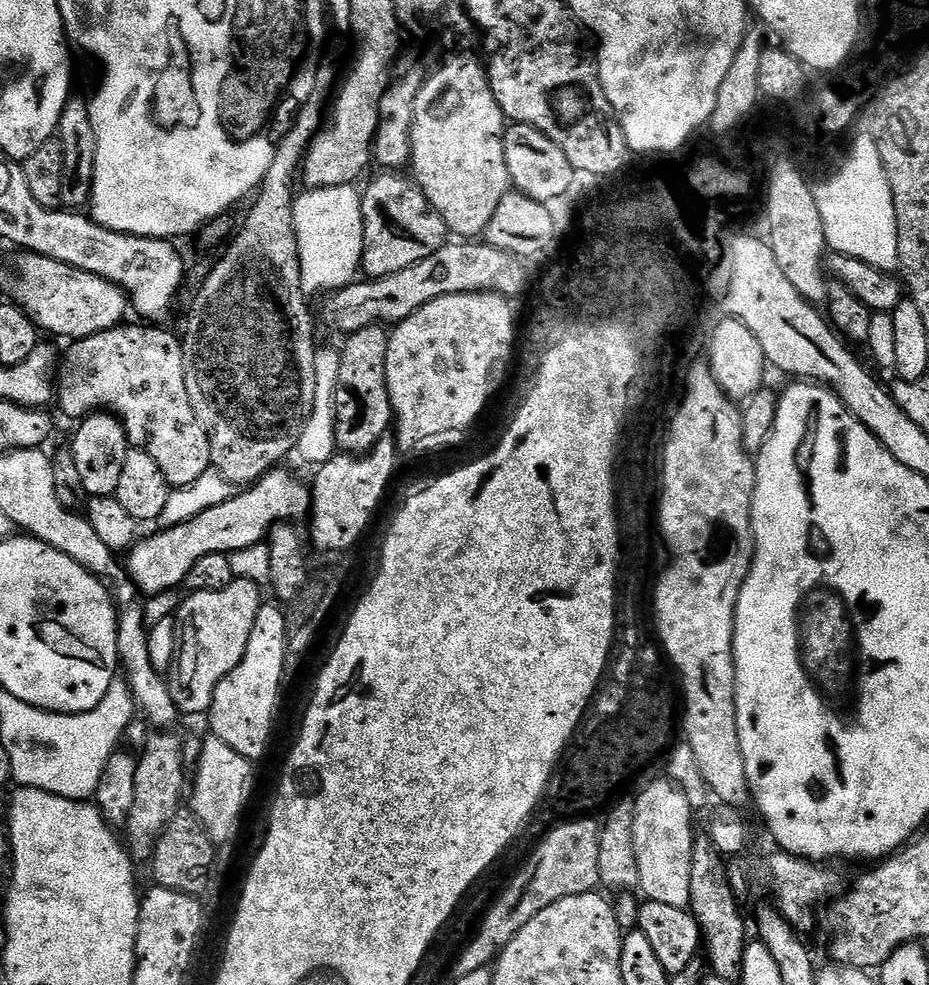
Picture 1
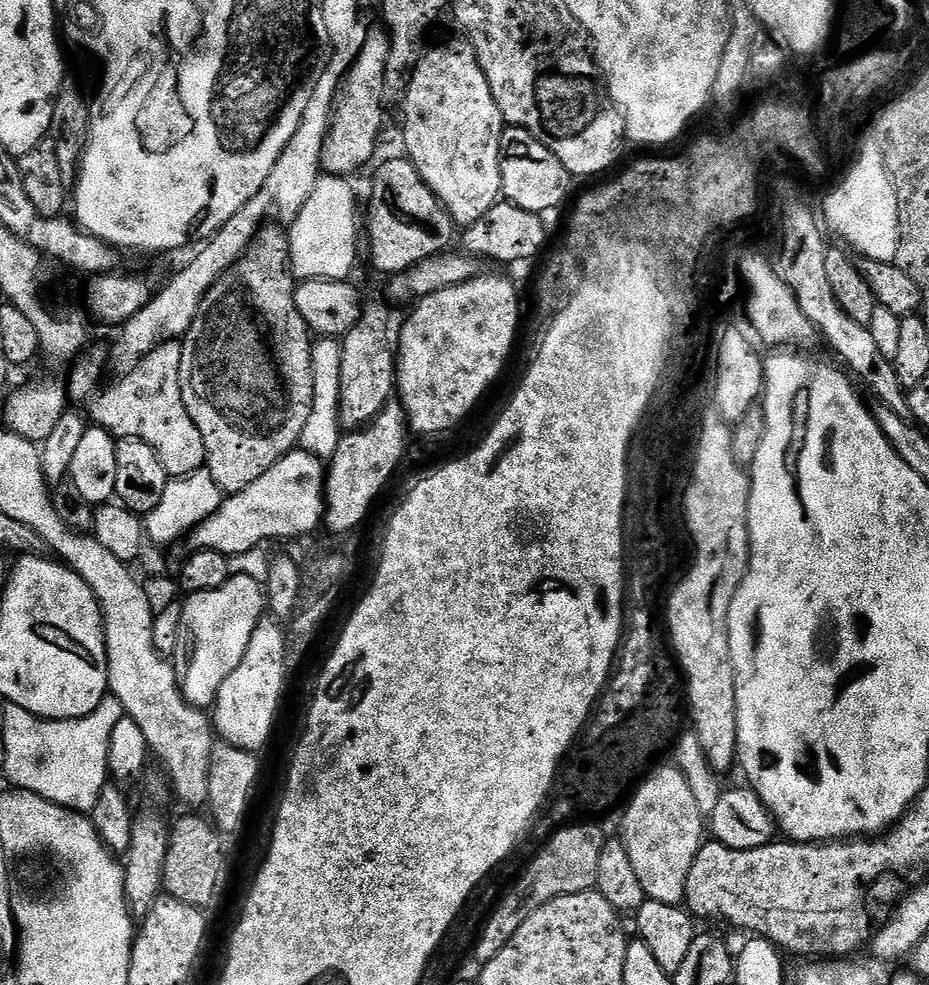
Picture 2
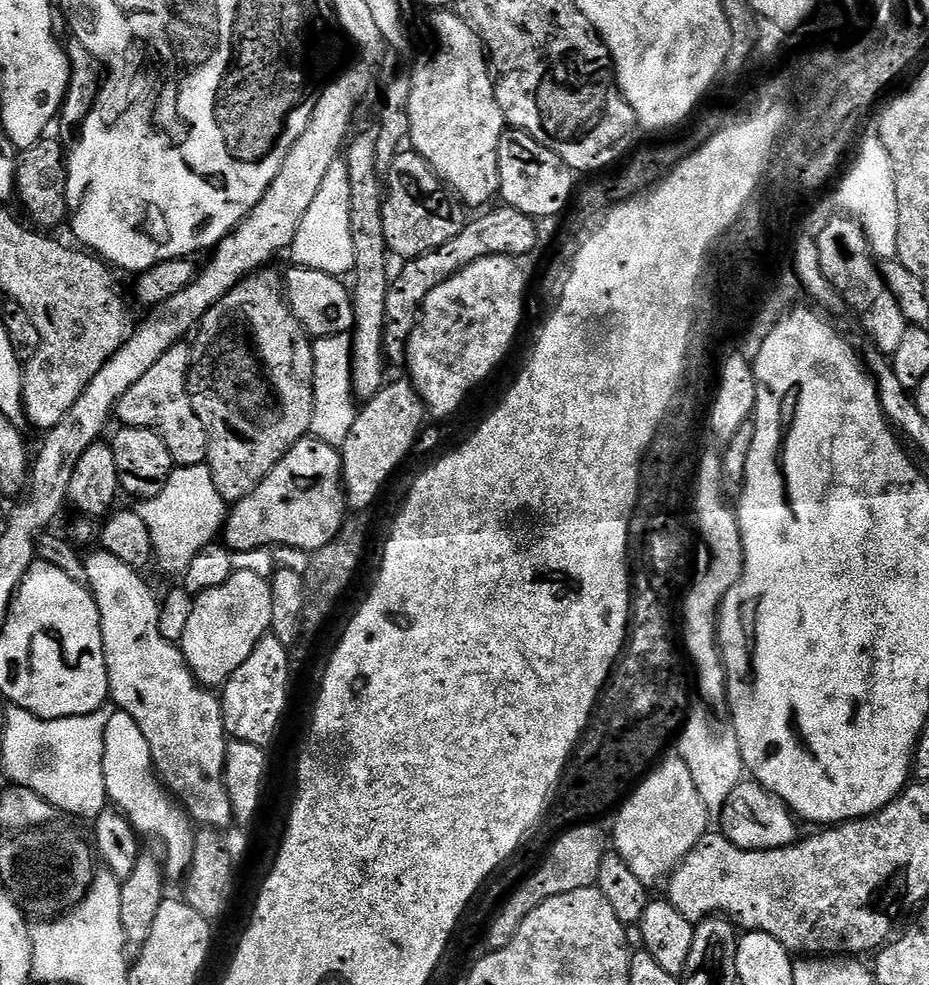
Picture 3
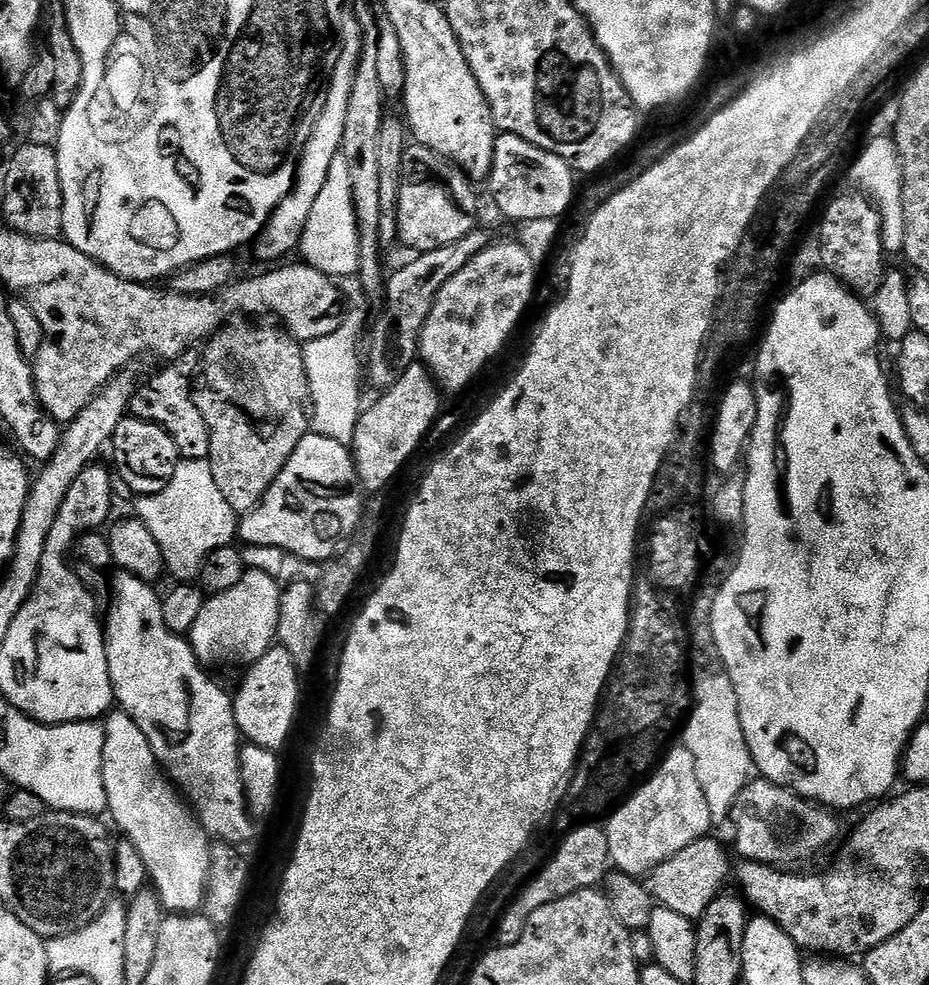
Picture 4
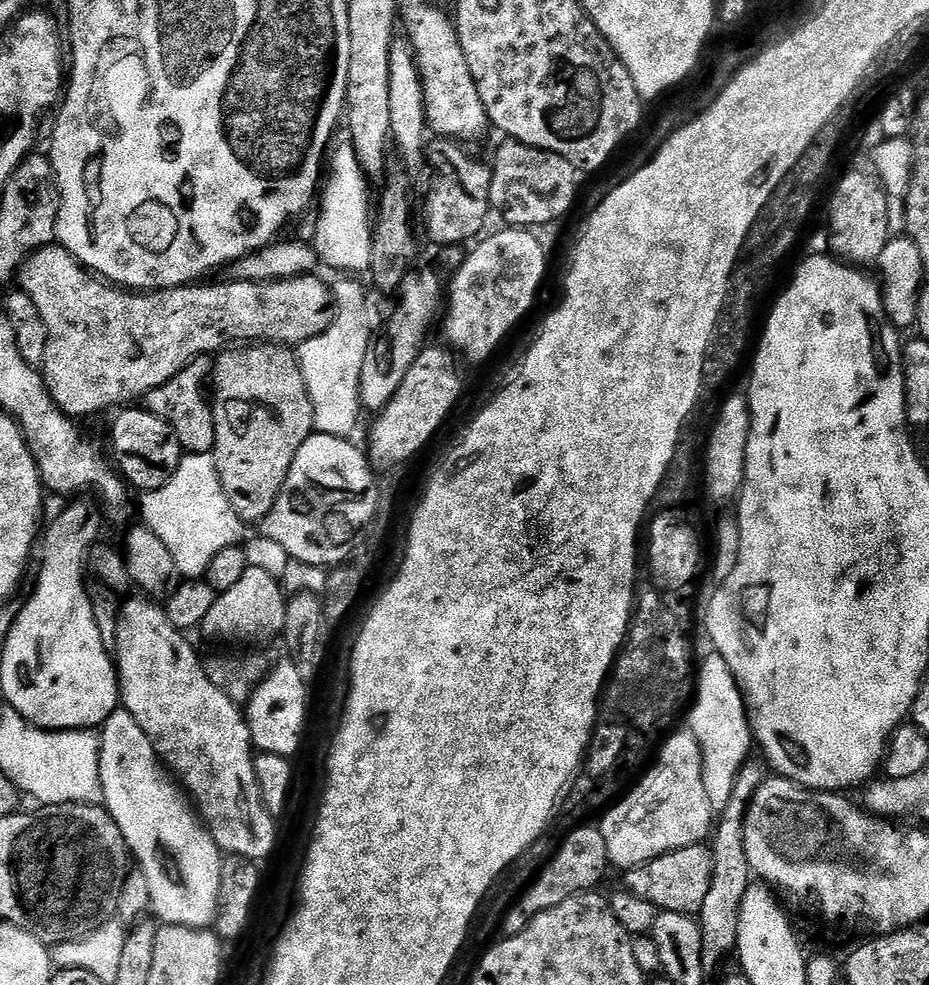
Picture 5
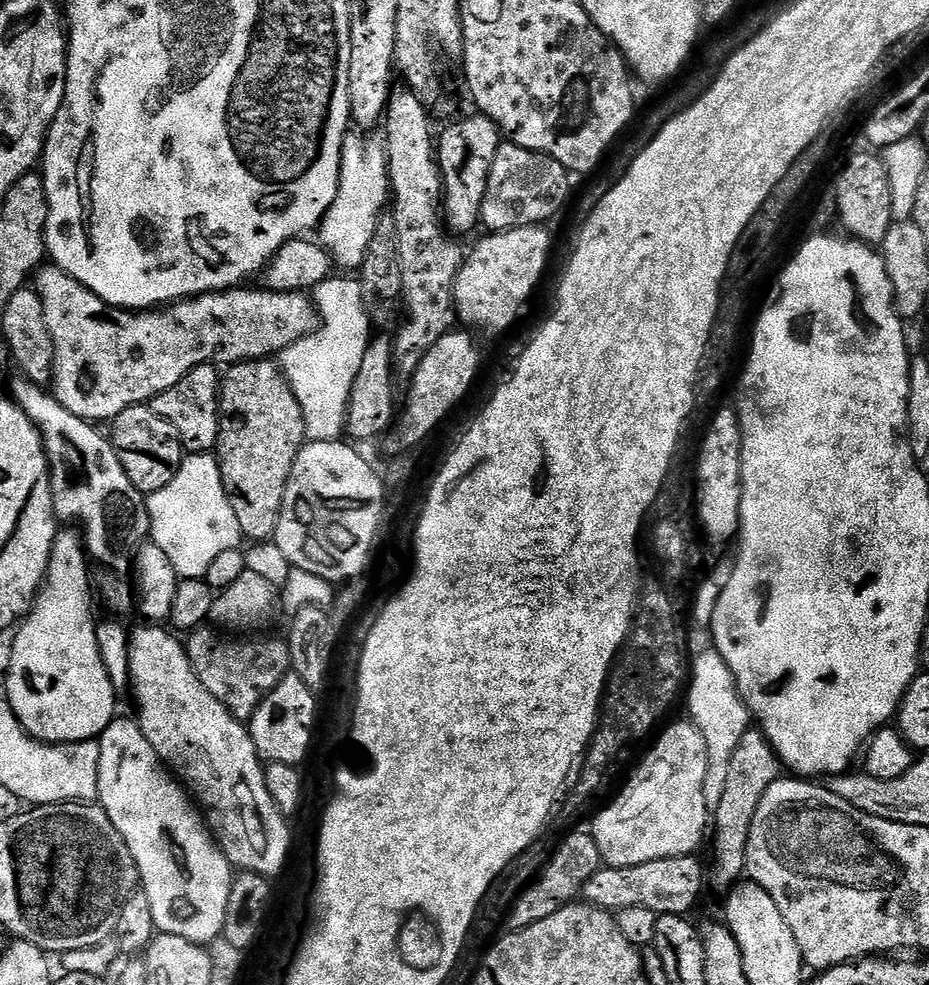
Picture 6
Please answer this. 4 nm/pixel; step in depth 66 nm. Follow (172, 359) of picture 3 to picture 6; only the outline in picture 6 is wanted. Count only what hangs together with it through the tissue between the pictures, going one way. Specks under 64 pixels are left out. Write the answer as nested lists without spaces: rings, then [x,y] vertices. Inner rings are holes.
[[[215,363],[194,366],[182,382],[170,386],[150,402],[154,414],[166,418],[174,430],[178,430],[180,441],[184,443],[185,453],[208,454],[215,449],[220,433],[220,386],[222,372]],[[220,371],[220,372],[219,372]]]

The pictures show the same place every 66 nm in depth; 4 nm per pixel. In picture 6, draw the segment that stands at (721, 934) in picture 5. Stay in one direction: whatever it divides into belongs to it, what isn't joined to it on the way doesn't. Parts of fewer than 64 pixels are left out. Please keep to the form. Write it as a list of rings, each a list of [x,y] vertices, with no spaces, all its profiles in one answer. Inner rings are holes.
[[[749,727],[746,734],[742,734],[742,742],[738,742],[738,750],[734,750],[734,758],[730,758],[730,767],[726,774],[726,783],[722,790],[722,798],[714,809],[714,832],[716,837],[712,844],[716,858],[713,868],[710,868],[710,884],[716,888],[731,889],[745,875],[746,872],[746,846],[750,838],[750,826],[754,826],[754,813],[758,810],[758,802],[770,790],[770,786],[776,780],[781,779],[782,765],[778,754],[772,748],[772,743],[767,739],[759,727]]]

